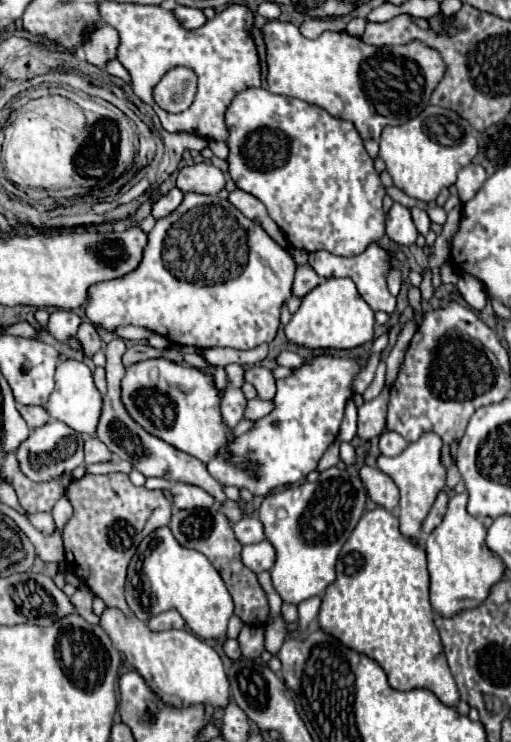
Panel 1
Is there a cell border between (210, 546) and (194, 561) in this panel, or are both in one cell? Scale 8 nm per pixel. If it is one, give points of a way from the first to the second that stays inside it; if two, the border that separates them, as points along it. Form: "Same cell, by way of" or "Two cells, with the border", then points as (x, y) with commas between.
Two cells, with the border (171, 529), (175, 540), (181, 546), (204, 554), (217, 569), (217, 572), (221, 574), (223, 582), (227, 585)

